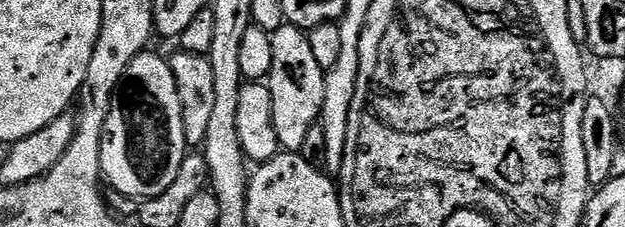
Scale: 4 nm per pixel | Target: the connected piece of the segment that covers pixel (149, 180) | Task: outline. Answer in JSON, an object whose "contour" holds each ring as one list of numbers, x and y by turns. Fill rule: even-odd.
{"contour":[[153,51,139,53,127,66,109,107,101,139,102,177,112,191,138,201,163,194,175,182,187,155,175,74,171,74,168,59]]}

